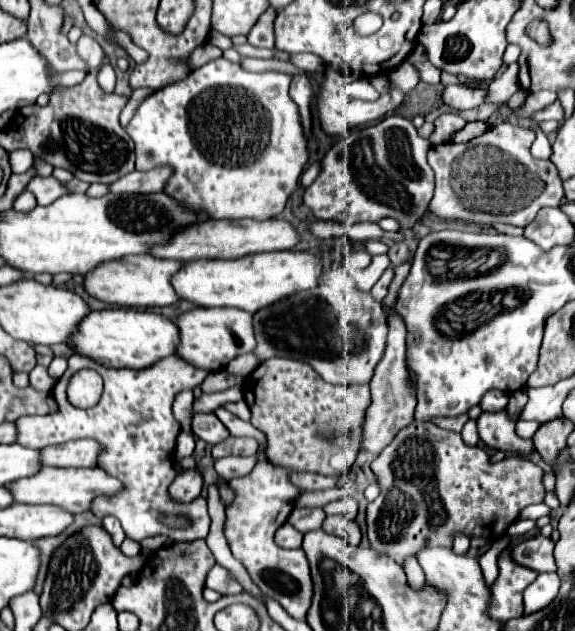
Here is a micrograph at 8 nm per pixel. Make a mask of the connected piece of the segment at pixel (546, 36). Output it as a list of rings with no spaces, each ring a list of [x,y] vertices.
[[[535,20],[528,25],[526,32],[541,46],[548,46],[550,44],[550,33],[546,22]]]

